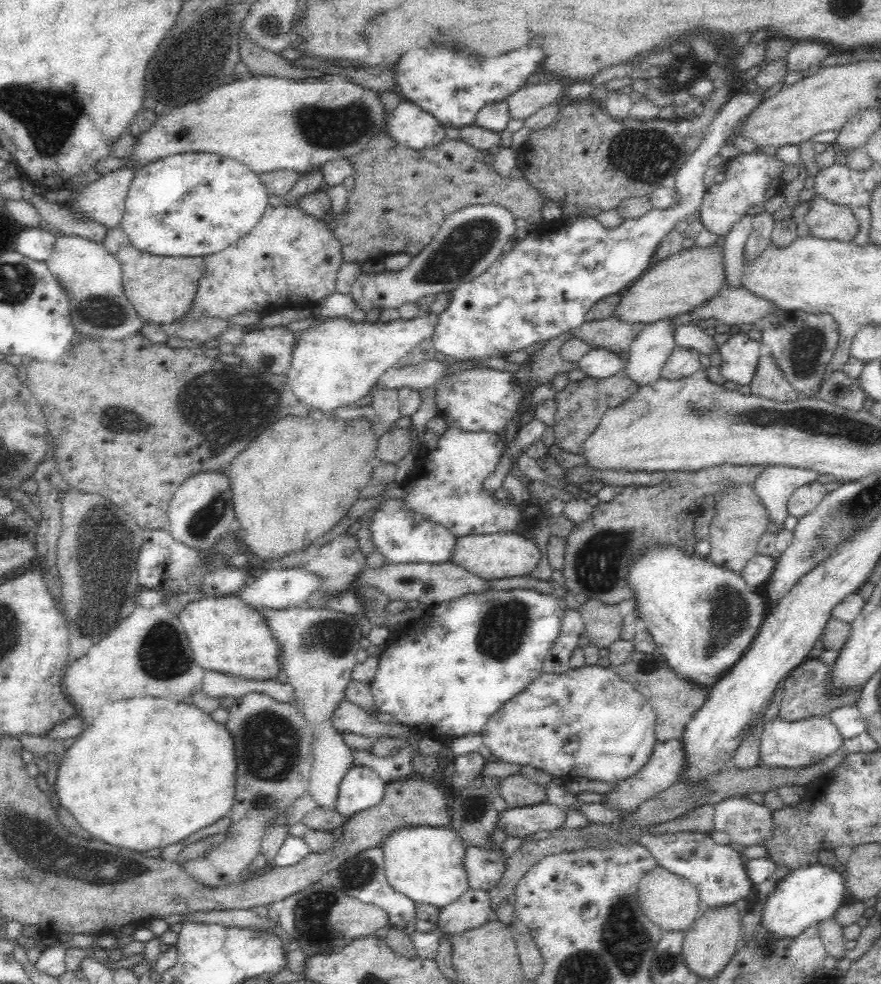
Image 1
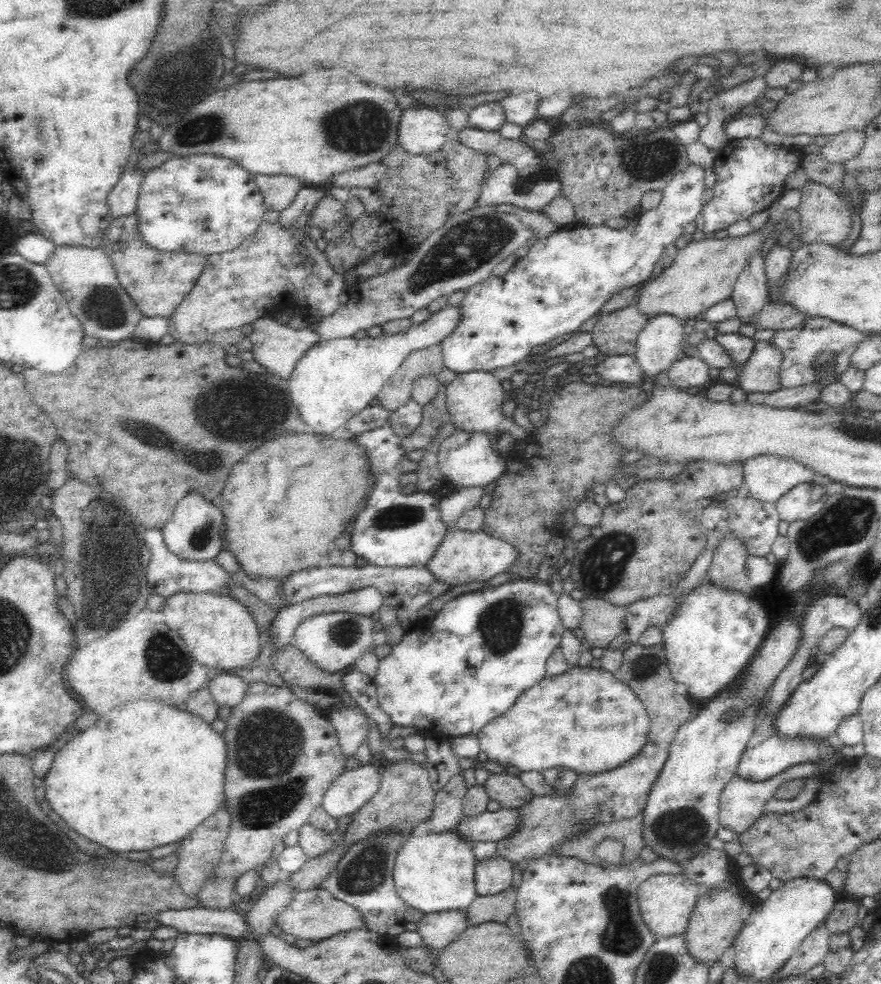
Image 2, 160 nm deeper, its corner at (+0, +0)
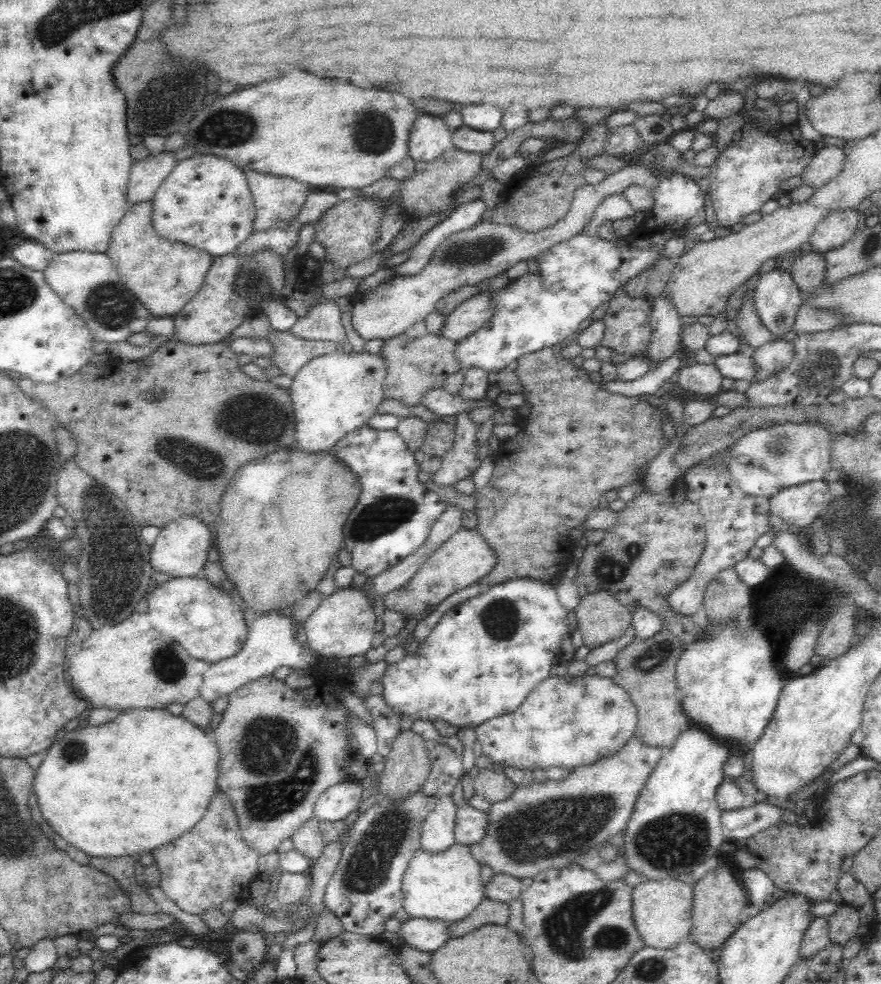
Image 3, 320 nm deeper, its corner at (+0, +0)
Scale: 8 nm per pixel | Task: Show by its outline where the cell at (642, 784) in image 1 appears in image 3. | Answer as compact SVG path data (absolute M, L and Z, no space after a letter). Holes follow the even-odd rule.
M632 736L614 755L605 756L587 766L575 767L570 772L566 770L562 780L547 779L544 782L533 781L528 785L518 785L509 798L490 804L485 812L486 834L478 842L468 844L470 855L480 866L488 865L495 875L504 873L520 880L533 879L545 870L577 864L581 854L591 854L608 844L612 837L623 833L634 810L635 801L664 751L661 747L644 744Z

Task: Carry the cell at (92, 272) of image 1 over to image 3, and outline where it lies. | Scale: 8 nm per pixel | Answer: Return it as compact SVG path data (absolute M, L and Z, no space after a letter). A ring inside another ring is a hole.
M85 250L55 254L43 272L50 289L81 318L86 320L93 340L125 342L137 332L147 330L154 316L125 286L107 253Z

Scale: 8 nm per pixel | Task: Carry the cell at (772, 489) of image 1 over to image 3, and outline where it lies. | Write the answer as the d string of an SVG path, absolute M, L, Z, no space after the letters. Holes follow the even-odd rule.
M782 422L742 434L730 450L728 469L738 486L756 497L769 498L779 490L823 480L831 465L832 432L821 422Z

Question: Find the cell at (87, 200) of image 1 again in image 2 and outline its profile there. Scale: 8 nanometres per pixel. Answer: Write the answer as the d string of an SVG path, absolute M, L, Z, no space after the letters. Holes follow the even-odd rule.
M136 166L122 173L121 179L107 196L107 203L114 219L135 212L140 185L149 170Z

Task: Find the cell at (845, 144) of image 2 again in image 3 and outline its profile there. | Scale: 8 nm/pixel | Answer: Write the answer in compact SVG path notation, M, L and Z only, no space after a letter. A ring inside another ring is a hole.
M826 145L823 149L817 149L810 164L799 174L802 184L812 188L821 187L840 174L842 164L844 164L842 147Z

